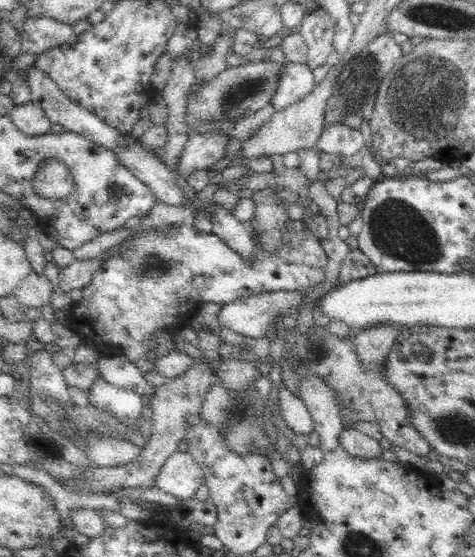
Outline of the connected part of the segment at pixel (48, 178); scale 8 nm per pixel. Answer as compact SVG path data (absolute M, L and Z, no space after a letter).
M47 159L32 178L33 190L43 198L65 198L73 194L73 173L61 161Z

